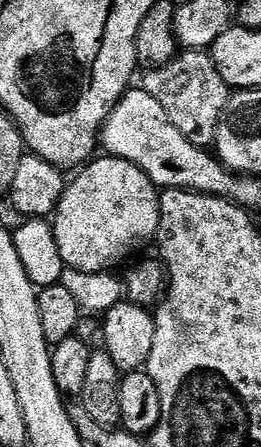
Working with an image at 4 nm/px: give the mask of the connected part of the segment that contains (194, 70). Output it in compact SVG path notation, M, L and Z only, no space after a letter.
M182 50L169 63L164 63L161 67L149 67L146 72L141 83L139 79L140 90L151 93L151 97L155 97L159 101L159 105L163 105L171 125L175 125L175 129L179 129L179 133L183 133L183 137L190 139L197 147L208 148L214 142L221 110L227 105L231 94L231 88L224 83L210 52L208 50Z

